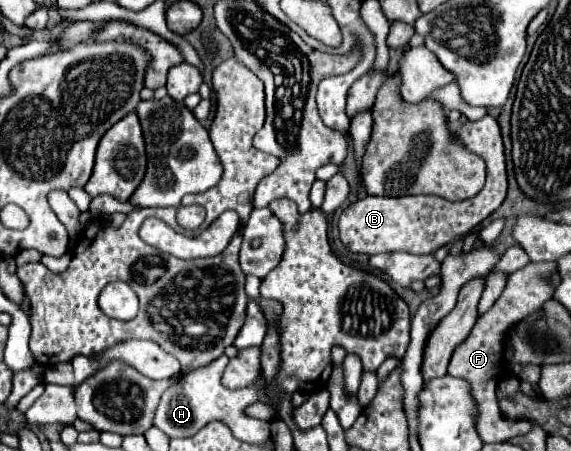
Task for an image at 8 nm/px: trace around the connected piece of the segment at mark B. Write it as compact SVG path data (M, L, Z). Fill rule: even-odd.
M486 115L480 121L468 121L456 131L460 143L464 143L472 153L480 155L488 167L486 187L468 201L446 201L434 195L412 195L412 197L364 197L352 203L340 221L342 241L350 251L414 251L414 253L434 253L438 247L452 243L454 239L470 233L480 225L490 213L494 213L508 191L506 157L500 125L494 117Z

